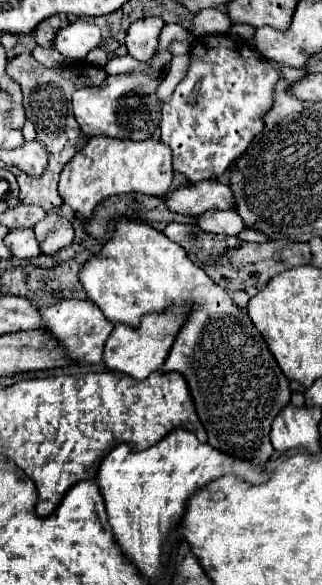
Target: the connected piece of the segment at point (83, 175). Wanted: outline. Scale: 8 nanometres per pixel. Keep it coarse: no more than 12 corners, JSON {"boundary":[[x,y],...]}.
{"boundary":[[94,136],[64,166],[60,196],[90,218],[112,194],[164,196],[160,140]]}

